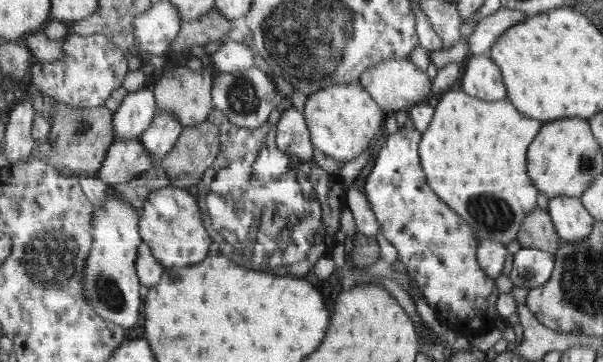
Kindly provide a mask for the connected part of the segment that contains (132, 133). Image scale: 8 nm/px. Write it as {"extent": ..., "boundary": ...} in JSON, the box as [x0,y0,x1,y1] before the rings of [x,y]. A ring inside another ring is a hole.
{"extent":[115,89,159,139],"boundary":[[[138,89],[128,93],[120,109],[115,112],[116,138],[136,139],[151,127],[159,112],[155,92],[148,89]]]}

